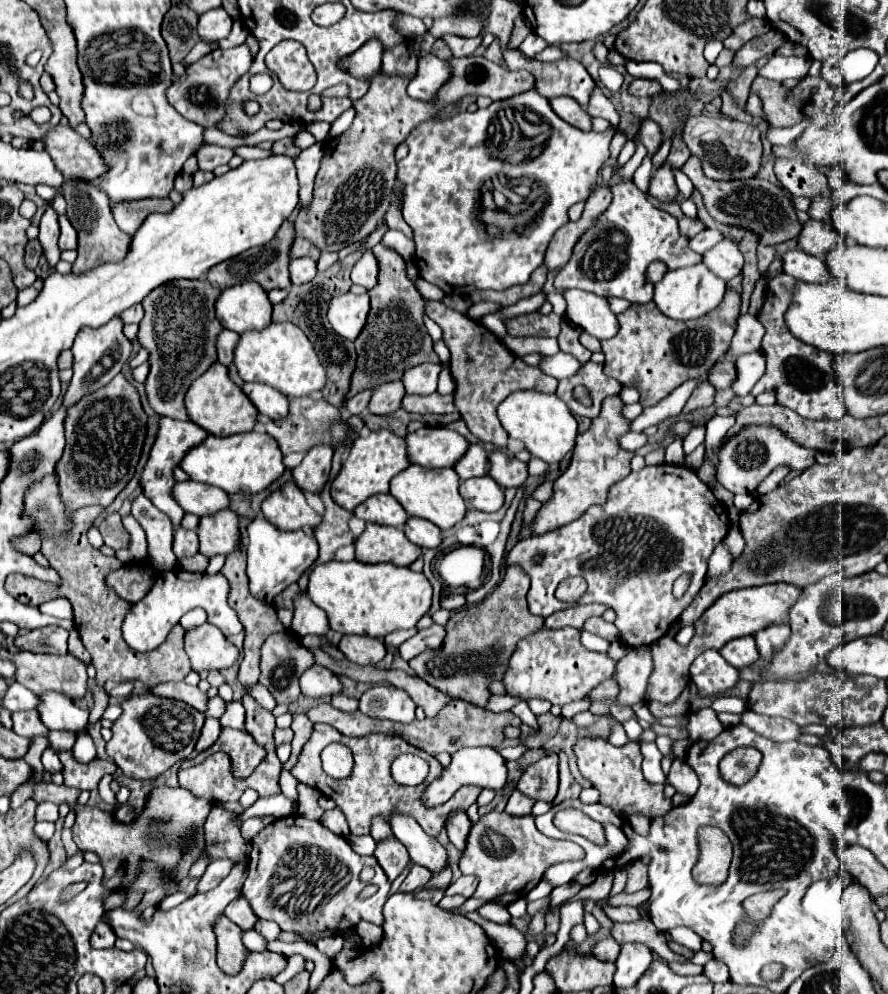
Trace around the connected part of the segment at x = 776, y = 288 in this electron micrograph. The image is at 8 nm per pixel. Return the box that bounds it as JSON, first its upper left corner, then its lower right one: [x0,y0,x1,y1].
[752,274,846,420]

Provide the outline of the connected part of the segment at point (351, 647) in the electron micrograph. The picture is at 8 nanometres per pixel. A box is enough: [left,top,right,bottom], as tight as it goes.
[338,636,386,666]

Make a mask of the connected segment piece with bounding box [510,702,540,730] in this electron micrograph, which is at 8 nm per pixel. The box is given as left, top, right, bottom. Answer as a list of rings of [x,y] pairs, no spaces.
[[[518,702],[516,706],[512,706],[512,708],[510,708],[510,712],[512,712],[514,716],[518,716],[524,724],[527,724],[536,730],[540,729],[536,721],[536,716],[530,712],[530,708],[528,708],[528,704],[526,704],[526,702]]]

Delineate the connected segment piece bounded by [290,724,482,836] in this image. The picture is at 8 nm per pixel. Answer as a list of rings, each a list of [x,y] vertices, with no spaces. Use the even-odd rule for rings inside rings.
[[[318,724],[314,726],[314,734],[312,738],[308,740],[308,744],[304,744],[300,756],[298,756],[298,762],[296,766],[290,770],[290,774],[302,782],[302,784],[308,784],[312,788],[316,788],[318,792],[322,792],[324,796],[332,798],[336,802],[336,806],[342,810],[342,814],[346,816],[346,822],[352,830],[352,834],[368,834],[370,830],[370,820],[374,816],[384,816],[388,820],[390,812],[392,810],[400,810],[408,816],[412,816],[422,828],[426,834],[430,836],[438,836],[440,830],[444,828],[444,820],[446,816],[452,812],[452,810],[468,810],[470,804],[476,802],[478,794],[482,792],[482,788],[476,788],[476,786],[462,786],[446,804],[438,806],[438,808],[424,808],[422,802],[420,802],[420,796],[422,796],[422,790],[426,788],[426,782],[432,782],[434,778],[438,778],[442,770],[442,764],[428,752],[424,750],[418,750],[414,748],[412,744],[404,742],[400,736],[396,734],[368,734],[368,736],[360,736],[360,738],[348,738],[348,736],[342,736],[340,732],[336,732],[334,728],[326,726],[326,724]],[[332,742],[340,742],[344,746],[348,746],[354,754],[354,770],[352,770],[352,776],[346,778],[346,780],[334,780],[330,778],[324,770],[322,770],[322,762],[320,762],[320,752],[332,744]],[[404,752],[412,752],[412,754],[418,754],[420,758],[428,760],[430,764],[430,772],[426,776],[426,780],[420,784],[420,786],[400,786],[392,780],[390,776],[390,766],[394,762],[396,756],[404,754]]]

